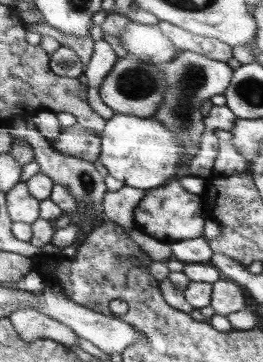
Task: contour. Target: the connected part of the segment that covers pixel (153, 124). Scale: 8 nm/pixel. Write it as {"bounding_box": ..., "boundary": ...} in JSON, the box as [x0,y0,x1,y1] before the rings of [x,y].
{"bounding_box":[100,114,184,190],"boundary":[[[116,114],[108,120],[108,127],[102,133],[102,155],[100,161],[109,172],[125,185],[144,190],[155,190],[164,186],[177,169],[183,167],[184,147],[174,131],[161,125],[155,116],[145,118],[137,115]]]}

